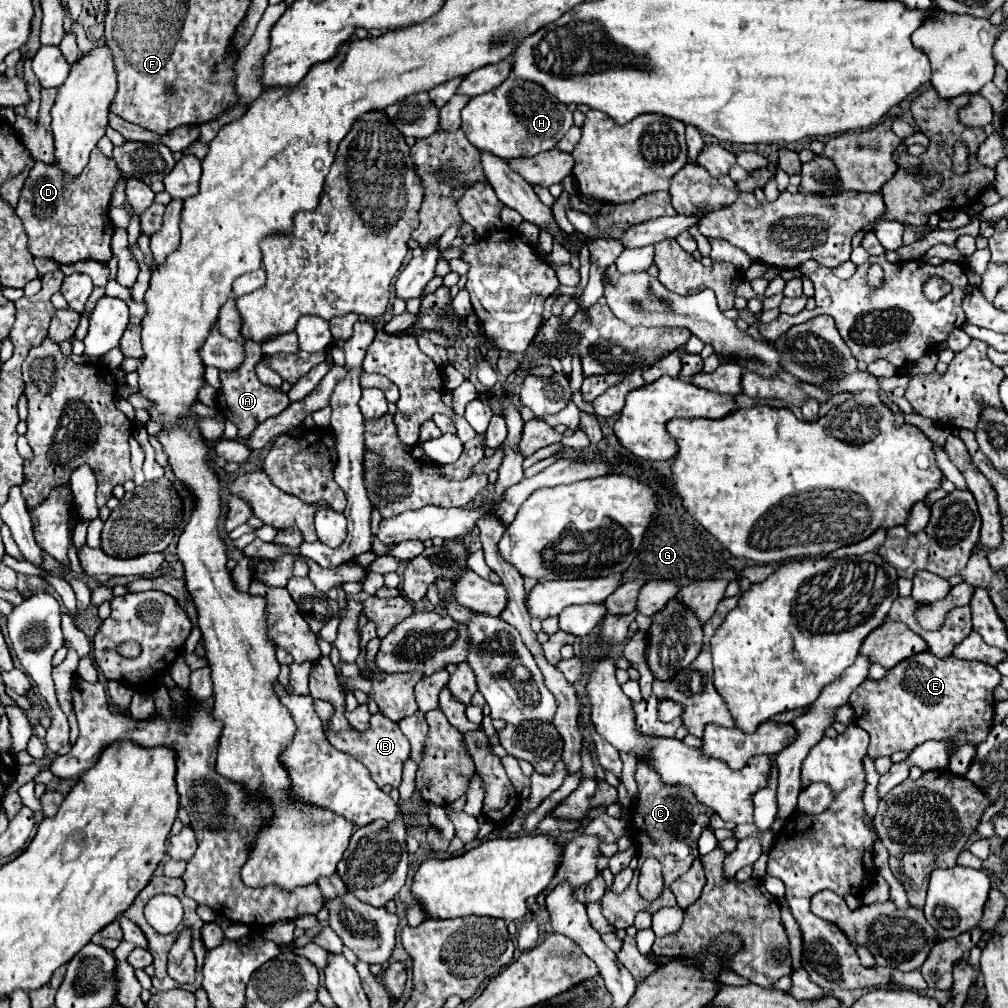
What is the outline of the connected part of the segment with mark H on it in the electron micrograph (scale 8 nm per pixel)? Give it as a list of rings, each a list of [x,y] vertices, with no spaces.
[[[506,79],[496,89],[472,97],[462,109],[462,129],[478,151],[488,151],[500,159],[534,157],[552,149],[572,127],[572,113],[540,85],[520,79]]]

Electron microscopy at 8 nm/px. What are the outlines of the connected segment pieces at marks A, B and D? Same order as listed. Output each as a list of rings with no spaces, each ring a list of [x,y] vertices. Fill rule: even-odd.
[[[246,341],[244,349],[246,349],[246,361],[244,361],[244,365],[240,369],[232,371],[232,373],[220,373],[222,391],[218,393],[216,407],[218,407],[218,411],[222,415],[226,415],[226,419],[230,419],[238,427],[238,437],[246,441],[260,423],[264,423],[268,417],[274,417],[274,415],[282,413],[290,405],[290,399],[288,399],[288,395],[282,389],[270,387],[270,385],[264,385],[264,383],[258,381],[254,365],[262,357],[260,345],[254,343],[254,341]]]
[[[374,713],[372,719],[370,719],[370,729],[362,735],[350,735],[348,731],[334,733],[334,731],[328,729],[326,737],[338,751],[344,751],[344,753],[352,755],[354,759],[358,759],[370,771],[370,775],[372,775],[372,779],[376,781],[378,787],[384,787],[384,785],[398,787],[400,785],[404,761],[410,757],[410,741],[400,731],[398,723],[388,721],[388,717],[384,717],[382,713]]]
[[[98,147],[90,153],[90,161],[78,177],[68,177],[56,163],[36,161],[30,169],[16,213],[28,233],[28,249],[34,257],[48,257],[62,263],[94,259],[108,263],[112,259],[110,239],[114,225],[108,217],[110,199],[118,181],[124,179],[114,159],[108,159]]]

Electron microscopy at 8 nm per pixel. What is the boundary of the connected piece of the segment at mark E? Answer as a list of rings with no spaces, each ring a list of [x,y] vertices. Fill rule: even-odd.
[[[932,651],[918,653],[916,657],[904,659],[900,665],[886,671],[880,681],[864,681],[850,697],[854,709],[854,723],[868,731],[870,745],[868,755],[872,759],[886,755],[890,757],[896,751],[912,753],[918,745],[926,741],[950,741],[954,751],[966,743],[980,745],[992,727],[994,721],[994,697],[992,691],[1000,683],[1000,673],[996,667],[990,667],[980,661],[962,661],[956,657],[938,659]]]

